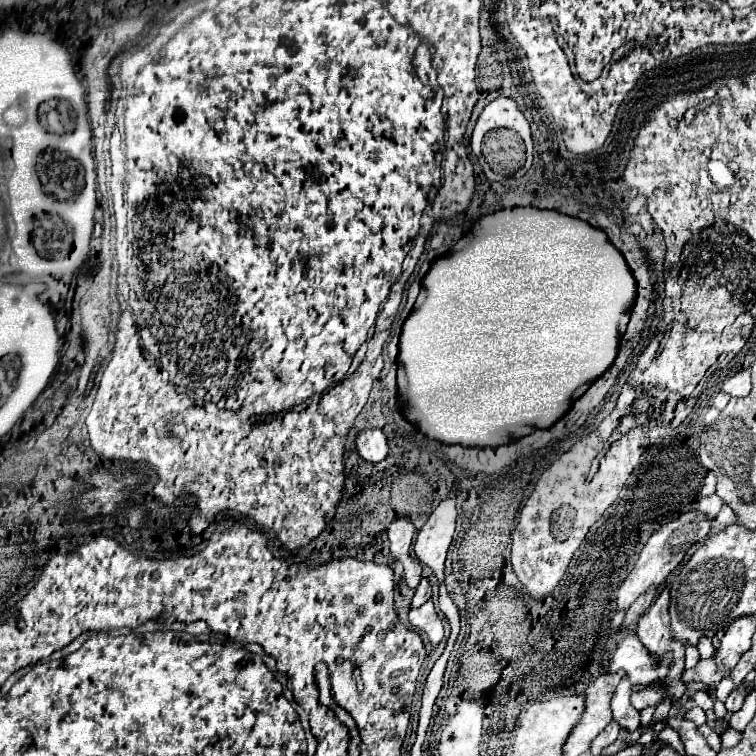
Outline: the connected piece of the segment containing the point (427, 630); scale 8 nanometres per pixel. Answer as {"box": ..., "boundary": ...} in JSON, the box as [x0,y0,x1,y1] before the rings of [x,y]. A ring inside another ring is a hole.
{"box":[410,601,444,645],"boundary":[[[432,601],[424,603],[418,609],[410,609],[410,625],[416,631],[424,633],[432,645],[438,645],[444,639],[444,625]]]}

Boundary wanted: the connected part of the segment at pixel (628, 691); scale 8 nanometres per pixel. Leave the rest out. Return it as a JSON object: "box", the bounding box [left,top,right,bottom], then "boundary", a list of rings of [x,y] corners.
{"box":[612,677,640,733],"boundary":[[[624,677],[616,687],[616,693],[612,699],[612,713],[614,713],[614,721],[622,729],[632,733],[640,727],[640,711],[630,705],[630,695],[632,695],[632,683],[628,681],[628,677]]]}

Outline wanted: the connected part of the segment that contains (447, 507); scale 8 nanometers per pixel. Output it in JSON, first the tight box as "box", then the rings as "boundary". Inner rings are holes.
{"box":[414,499,458,587],"boundary":[[[444,499],[420,529],[414,545],[418,561],[432,567],[440,587],[444,587],[444,561],[456,529],[456,517],[458,513],[454,499]]]}

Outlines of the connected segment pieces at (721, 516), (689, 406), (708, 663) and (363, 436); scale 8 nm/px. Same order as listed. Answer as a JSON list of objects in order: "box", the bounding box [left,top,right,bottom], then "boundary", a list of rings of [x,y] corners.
[{"box":[715,504,737,526],"boundary":[[[724,504],[716,516],[715,521],[723,526],[728,526],[735,523],[737,521],[737,517],[732,509],[730,509],[728,505]]]},{"box":[666,396,696,427],"boundary":[[[685,396],[684,399],[680,401],[678,405],[676,405],[676,407],[674,408],[674,419],[672,419],[672,421],[666,427],[678,427],[682,423],[682,421],[693,411],[696,404],[696,399],[691,398],[695,398],[695,396]]]},{"box":[684,659,722,685],"boundary":[[[700,659],[694,669],[684,671],[684,683],[688,681],[702,681],[704,685],[716,685],[720,683],[722,673],[718,671],[718,665],[714,659]]]},{"box":[356,429,388,463],"boundary":[[[366,429],[356,437],[356,451],[370,463],[380,463],[388,455],[388,441],[380,429]]]}]

